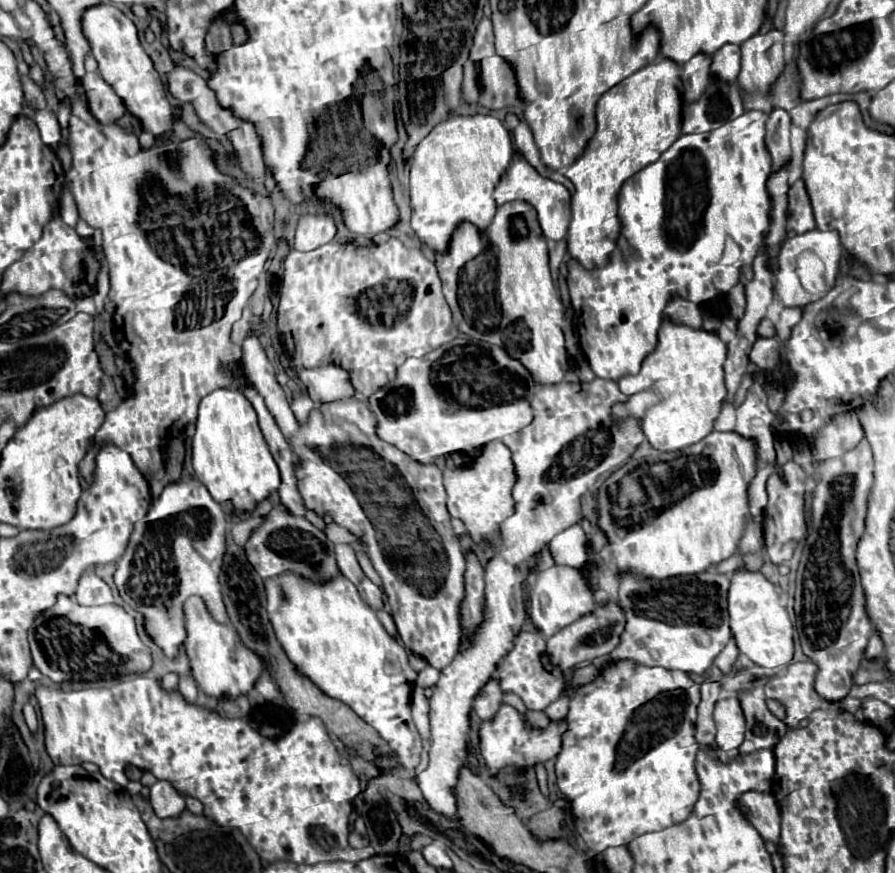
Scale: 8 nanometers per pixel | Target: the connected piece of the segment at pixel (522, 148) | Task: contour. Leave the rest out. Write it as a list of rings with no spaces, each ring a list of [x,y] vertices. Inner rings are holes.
[[[521,121],[514,129],[514,136],[517,149],[523,154],[526,160],[528,160],[528,162],[536,168],[537,172],[541,176],[564,184],[571,194],[575,192],[575,187],[570,180],[568,180],[562,173],[551,170],[543,164],[540,152],[537,150],[538,148],[532,135],[532,131],[524,121]]]

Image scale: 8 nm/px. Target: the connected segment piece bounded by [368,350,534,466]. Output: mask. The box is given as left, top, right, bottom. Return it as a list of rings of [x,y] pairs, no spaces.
[[[436,350],[424,358],[408,358],[398,368],[396,380],[368,398],[370,410],[378,418],[378,436],[382,440],[394,444],[398,450],[422,464],[444,466],[450,452],[456,450],[478,454],[480,448],[490,440],[500,440],[532,422],[532,398],[516,398],[510,402],[496,402],[478,408],[466,408],[456,400],[450,402],[442,398],[432,384],[432,366],[442,354],[442,350]]]

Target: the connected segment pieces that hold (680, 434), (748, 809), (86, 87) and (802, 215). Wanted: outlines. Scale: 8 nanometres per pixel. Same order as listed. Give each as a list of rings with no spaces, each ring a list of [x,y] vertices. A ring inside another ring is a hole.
[[[668,318],[662,320],[662,326],[658,330],[658,344],[654,352],[644,358],[642,370],[636,376],[626,376],[618,382],[624,394],[642,392],[648,388],[656,388],[662,394],[662,402],[642,418],[642,430],[656,450],[682,450],[690,444],[700,442],[712,432],[714,420],[722,410],[722,400],[726,398],[722,368],[724,360],[726,344],[716,332],[690,328]]]
[[[746,792],[742,794],[738,808],[764,840],[774,844],[780,842],[780,808],[772,794]]]
[[[88,72],[82,80],[84,98],[88,110],[100,124],[114,124],[126,114],[124,102],[116,96],[116,92],[102,80],[98,72]]]
[[[796,180],[788,190],[788,234],[802,234],[816,228],[804,180]]]

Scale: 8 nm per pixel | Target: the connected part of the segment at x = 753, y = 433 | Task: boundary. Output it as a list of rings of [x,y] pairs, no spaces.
[[[754,382],[752,388],[748,390],[746,400],[736,408],[734,432],[756,440],[758,454],[766,462],[776,460],[774,434],[770,430],[772,422],[774,422],[774,414],[770,412],[770,408],[766,404],[766,392],[762,390],[762,386],[758,382]]]

